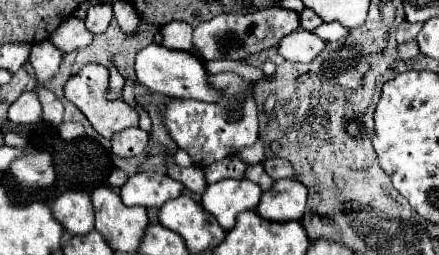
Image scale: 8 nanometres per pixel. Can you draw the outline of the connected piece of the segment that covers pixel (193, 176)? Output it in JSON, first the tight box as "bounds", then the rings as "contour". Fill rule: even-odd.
{"bounds":[168,161,208,195],"contour":[[[170,161],[170,163],[168,163],[168,175],[170,175],[172,179],[180,181],[186,189],[190,189],[192,193],[198,193],[198,195],[202,195],[202,193],[206,191],[206,187],[208,187],[206,177],[204,177],[204,169],[194,167],[194,165],[182,169],[182,167],[178,167],[174,161]]]}

